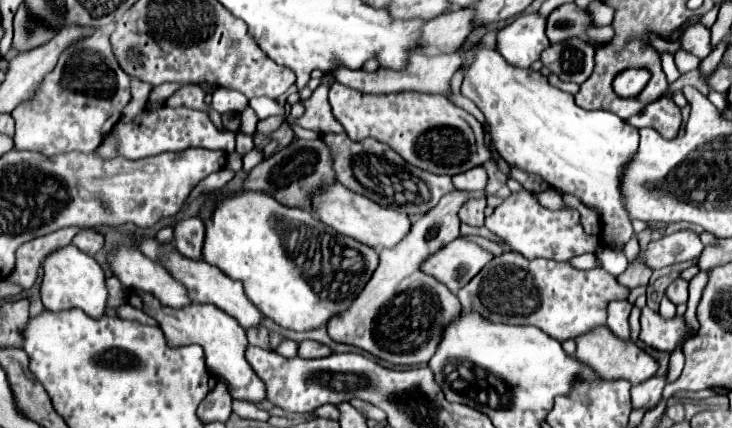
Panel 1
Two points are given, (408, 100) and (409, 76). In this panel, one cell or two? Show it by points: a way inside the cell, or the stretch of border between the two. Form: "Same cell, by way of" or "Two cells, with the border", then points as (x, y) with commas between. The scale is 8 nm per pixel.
Two cells, with the border (333, 82), (341, 83), (356, 91), (369, 94), (419, 91), (447, 96)

